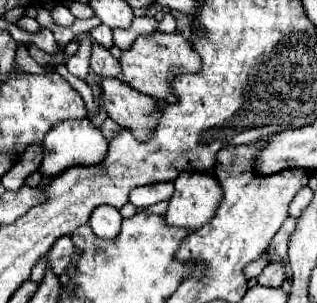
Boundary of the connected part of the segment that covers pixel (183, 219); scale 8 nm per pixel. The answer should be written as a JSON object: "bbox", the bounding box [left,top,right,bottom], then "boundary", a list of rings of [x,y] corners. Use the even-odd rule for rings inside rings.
{"bbox":[164,170,222,230],"boundary":[[[182,170],[174,184],[174,196],[164,214],[168,224],[196,230],[214,218],[222,202],[222,186],[212,172]]]}

